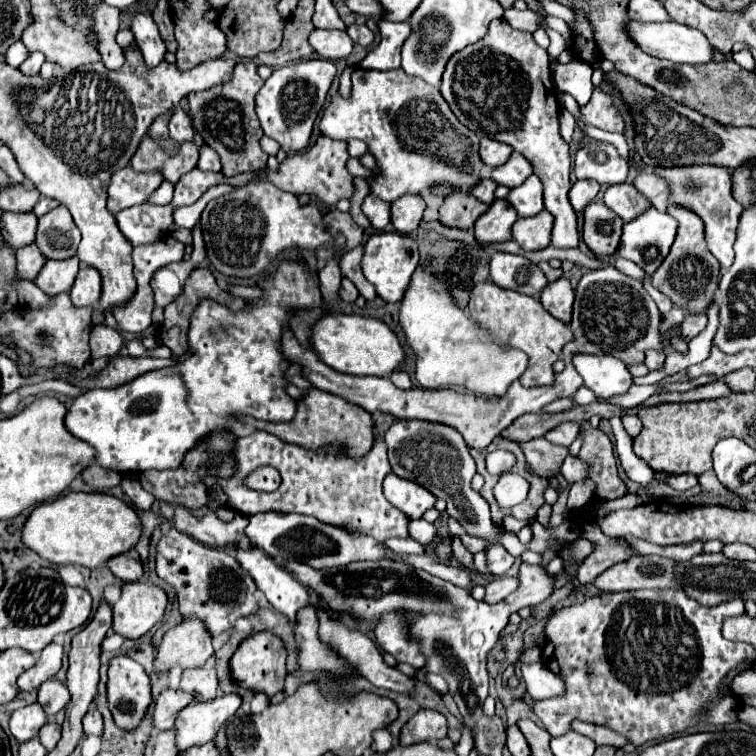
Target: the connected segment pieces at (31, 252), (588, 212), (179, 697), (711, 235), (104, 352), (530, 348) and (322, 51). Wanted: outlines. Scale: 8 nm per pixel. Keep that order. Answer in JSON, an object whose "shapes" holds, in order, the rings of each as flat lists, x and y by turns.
{"shapes":[[[34,243,18,249,16,259,18,259,18,273,24,275,24,279,36,279,36,275,48,261,44,259,44,255,40,255,40,249]],[[592,201,584,209,584,243,596,257,614,255,620,245,622,225,624,221,616,217,616,213,612,213,606,205]],[[166,689,160,693,154,705,154,727,156,729,172,729,174,719,180,709,184,709,190,701,194,701,194,695,182,691,182,689]],[[700,165,700,167,654,167,654,175,660,175,670,185,670,203,682,205,690,211,694,211,702,223,704,223,704,235,710,253,720,259,720,273,728,271,728,267,734,261,734,241,736,241,736,225,738,217,742,213,742,205,736,203,732,195,732,171,726,167,712,167,712,165]],[[94,327,90,335,92,357,116,357,122,347,122,337,112,327]],[[486,281,478,283,472,289,470,297,470,317,476,321,476,325,486,333,486,337,500,345,500,347,512,347,520,349,528,355,528,367,520,377,520,383,524,387,542,387,554,383,554,371,552,365,558,361,562,347,574,339,568,325,552,317,548,311,544,311,542,303,534,297,500,289,498,285]],[[314,29,310,33,310,45,324,59,342,59,352,51,352,41,346,31]]]}

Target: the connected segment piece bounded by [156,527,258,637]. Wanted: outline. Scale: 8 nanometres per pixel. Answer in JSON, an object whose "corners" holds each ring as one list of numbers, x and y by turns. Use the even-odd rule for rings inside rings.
{"corners":[[174,527,160,539,156,553,156,573,168,581,178,595,180,613,184,617,198,617,206,623,206,629,216,637,218,633,234,627,238,617,246,617,258,611,254,591,256,583,240,567,234,557,222,549,206,547,200,541,176,531]]}

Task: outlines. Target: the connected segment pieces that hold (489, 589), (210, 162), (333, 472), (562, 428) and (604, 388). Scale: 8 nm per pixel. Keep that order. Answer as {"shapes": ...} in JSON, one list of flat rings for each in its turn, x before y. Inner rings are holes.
{"shapes":[[[496,577,486,585,486,603,498,603,518,587,518,577]],[[202,145,202,149,200,149,198,169,202,169,202,171,220,171,220,169,222,169,220,157,218,157,216,151,212,151,208,145]],[[256,431,248,437,240,437,234,441,232,449,234,457,234,473,228,479,220,479,216,475,206,475,204,483,208,489,220,485,224,495,228,497,226,505,234,511,250,517,262,511,280,511,280,513,302,513,312,515,318,521,324,521,334,527,344,527,350,533,362,533,374,537,378,543,386,543,392,537,408,539,408,515,400,509,392,507,382,493,382,481,392,468,386,457,386,445,376,439,372,453,362,459,352,459,340,455,336,451,306,451,296,445,288,445,278,437],[258,467,274,467,280,471,282,483,276,491,254,491,244,485,244,479]],[[560,423,558,427,554,427,552,431,548,431,544,437,554,443,554,445,562,445,562,447,570,447,572,441,578,437,578,423]],[[574,355,574,367,598,401,624,395,632,385,628,367,612,355]]]}

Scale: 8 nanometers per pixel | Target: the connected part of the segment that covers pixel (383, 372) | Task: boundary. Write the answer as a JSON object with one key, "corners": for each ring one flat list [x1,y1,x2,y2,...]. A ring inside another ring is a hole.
{"corners":[[324,313,324,317,314,325,310,337,312,349,320,355,320,359,334,367,336,371,350,375,372,375,372,377,388,377,400,369,406,353,400,345,394,331,390,331,382,321,360,315,344,315,344,313]]}

